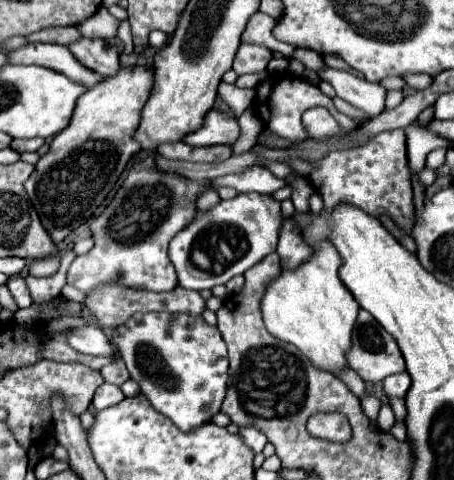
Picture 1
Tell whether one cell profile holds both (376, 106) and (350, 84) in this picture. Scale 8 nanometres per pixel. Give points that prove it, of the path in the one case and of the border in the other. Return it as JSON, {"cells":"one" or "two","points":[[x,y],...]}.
{"cells":"one","points":[[361,90]]}

